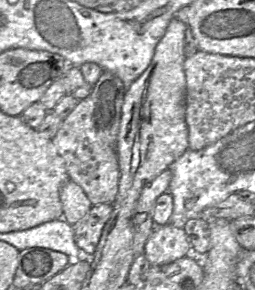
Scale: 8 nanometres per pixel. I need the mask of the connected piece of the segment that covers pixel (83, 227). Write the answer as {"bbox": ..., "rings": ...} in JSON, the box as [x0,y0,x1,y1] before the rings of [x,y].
{"bbox":[72,204,112,257],"rings":[[[112,204],[92,205],[90,210],[72,225],[75,243],[84,256],[91,257],[95,252],[112,210]]]}

